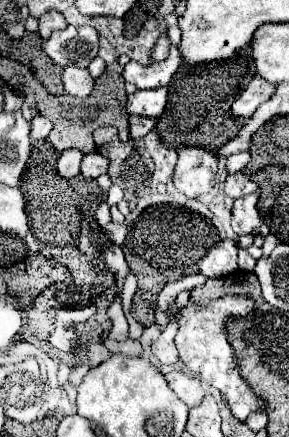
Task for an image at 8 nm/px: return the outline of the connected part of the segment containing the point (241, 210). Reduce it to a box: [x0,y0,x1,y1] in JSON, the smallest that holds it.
[233,194,267,236]

